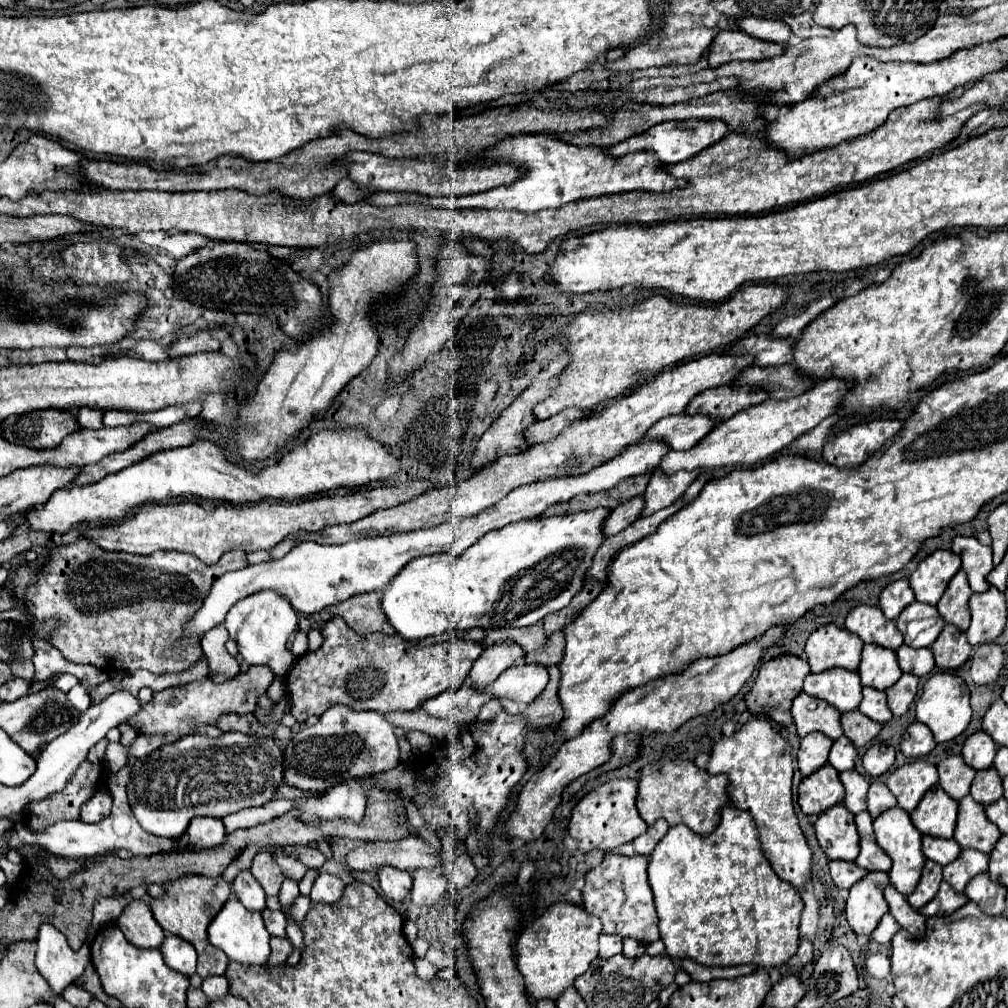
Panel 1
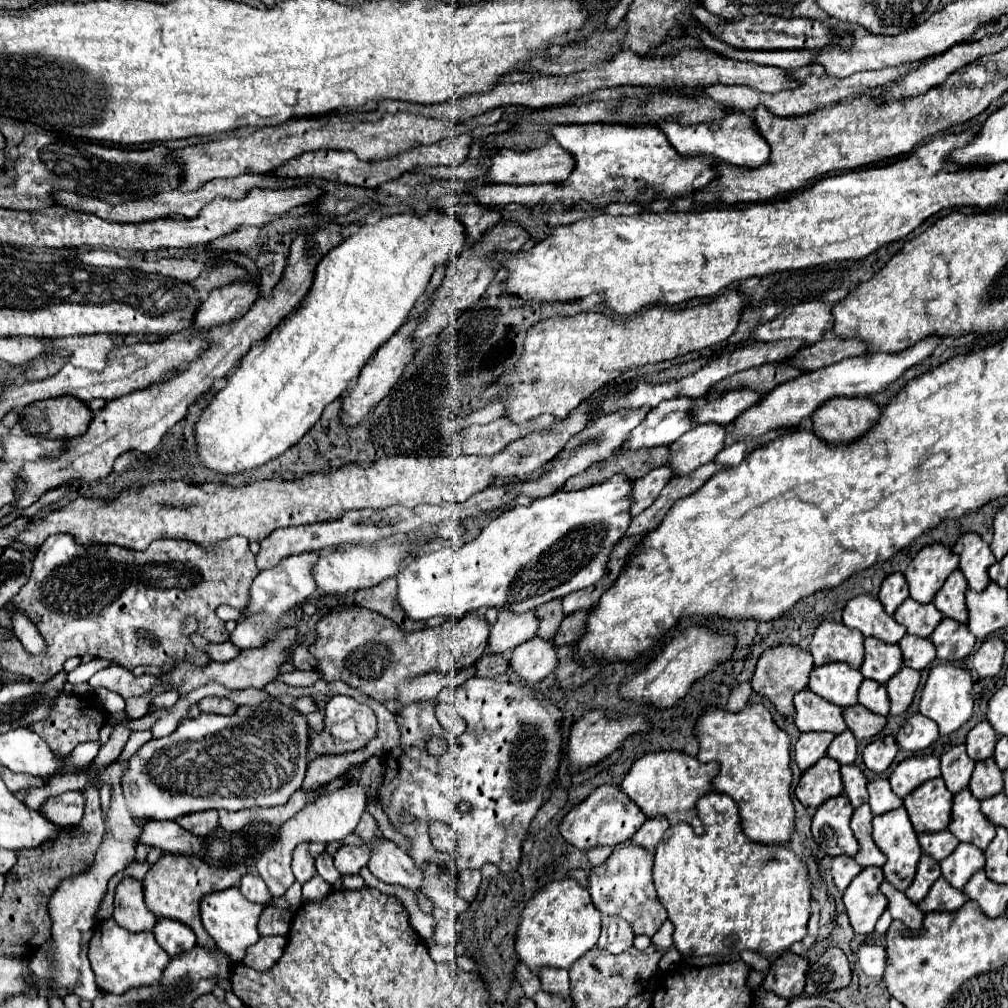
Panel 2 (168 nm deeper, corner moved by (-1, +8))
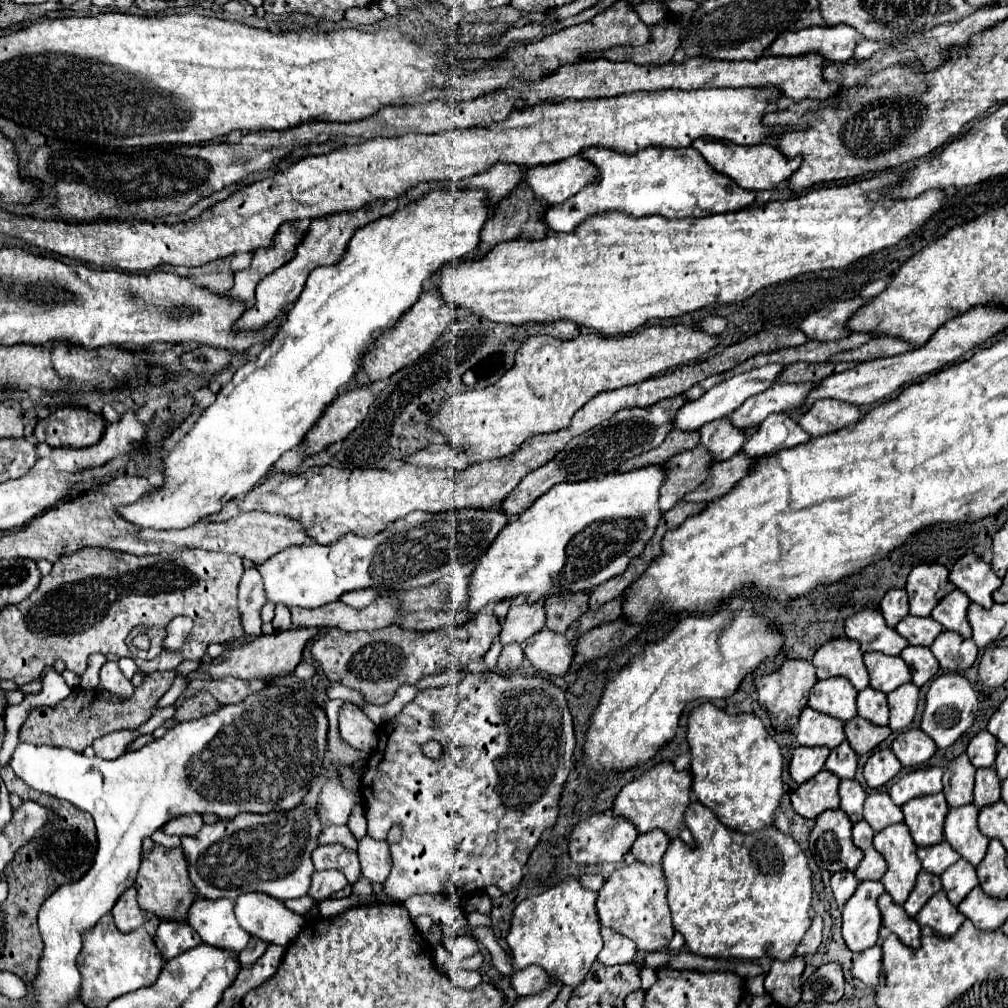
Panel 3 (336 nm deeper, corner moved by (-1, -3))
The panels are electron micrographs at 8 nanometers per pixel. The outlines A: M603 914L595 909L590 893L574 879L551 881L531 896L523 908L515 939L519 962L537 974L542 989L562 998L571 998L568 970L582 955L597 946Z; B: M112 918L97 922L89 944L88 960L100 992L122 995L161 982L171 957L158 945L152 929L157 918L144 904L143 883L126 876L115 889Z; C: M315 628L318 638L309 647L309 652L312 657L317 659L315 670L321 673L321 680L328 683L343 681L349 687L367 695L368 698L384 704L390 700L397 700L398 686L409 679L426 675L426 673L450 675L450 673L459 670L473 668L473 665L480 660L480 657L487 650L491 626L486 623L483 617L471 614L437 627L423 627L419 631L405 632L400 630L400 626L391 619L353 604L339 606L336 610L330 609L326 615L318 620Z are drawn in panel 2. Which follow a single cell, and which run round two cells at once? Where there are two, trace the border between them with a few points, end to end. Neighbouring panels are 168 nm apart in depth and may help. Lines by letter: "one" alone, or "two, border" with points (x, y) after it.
A: two, border (567, 970), (565, 968), (543, 967), (537, 974)
B: two, border (112, 918), (127, 930), (136, 932), (149, 930), (151, 932)
C: one

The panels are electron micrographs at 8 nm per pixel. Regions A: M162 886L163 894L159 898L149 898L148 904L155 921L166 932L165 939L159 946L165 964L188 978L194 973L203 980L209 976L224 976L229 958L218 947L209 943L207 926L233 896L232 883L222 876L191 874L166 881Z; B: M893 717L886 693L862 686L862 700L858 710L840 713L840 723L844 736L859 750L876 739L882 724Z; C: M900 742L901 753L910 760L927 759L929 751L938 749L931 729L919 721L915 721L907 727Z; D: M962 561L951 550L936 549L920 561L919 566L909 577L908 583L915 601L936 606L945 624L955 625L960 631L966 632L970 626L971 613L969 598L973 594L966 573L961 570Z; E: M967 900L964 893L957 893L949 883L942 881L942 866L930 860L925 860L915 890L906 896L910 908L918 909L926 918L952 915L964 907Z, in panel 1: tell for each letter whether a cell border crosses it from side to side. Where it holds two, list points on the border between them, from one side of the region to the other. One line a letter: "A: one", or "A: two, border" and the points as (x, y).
A: two, border (166, 932), (168, 931), (184, 938), (195, 949), (196, 972)
B: two, border (858, 710), (870, 717), (881, 724)
C: one
D: two, border (960, 570), (948, 581), (936, 606)
E: two, border (942, 881), (932, 899), (918, 910)

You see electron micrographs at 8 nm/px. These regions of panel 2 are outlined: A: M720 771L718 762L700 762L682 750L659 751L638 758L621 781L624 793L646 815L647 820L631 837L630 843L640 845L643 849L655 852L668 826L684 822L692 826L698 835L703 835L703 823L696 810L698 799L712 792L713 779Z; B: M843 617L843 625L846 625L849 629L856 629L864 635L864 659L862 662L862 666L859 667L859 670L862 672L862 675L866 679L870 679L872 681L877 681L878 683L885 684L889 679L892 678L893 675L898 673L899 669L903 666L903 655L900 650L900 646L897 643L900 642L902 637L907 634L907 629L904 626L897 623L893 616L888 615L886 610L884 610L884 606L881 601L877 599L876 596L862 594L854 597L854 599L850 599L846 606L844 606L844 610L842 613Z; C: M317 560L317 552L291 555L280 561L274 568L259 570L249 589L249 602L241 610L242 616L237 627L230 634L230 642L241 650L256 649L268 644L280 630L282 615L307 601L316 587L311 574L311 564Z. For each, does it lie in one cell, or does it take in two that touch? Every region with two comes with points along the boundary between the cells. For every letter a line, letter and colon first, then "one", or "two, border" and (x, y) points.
A: two, border (647, 818), (661, 814), (669, 825)
B: two, border (865, 638), (867, 636), (874, 636), (885, 642), (896, 644)
C: one

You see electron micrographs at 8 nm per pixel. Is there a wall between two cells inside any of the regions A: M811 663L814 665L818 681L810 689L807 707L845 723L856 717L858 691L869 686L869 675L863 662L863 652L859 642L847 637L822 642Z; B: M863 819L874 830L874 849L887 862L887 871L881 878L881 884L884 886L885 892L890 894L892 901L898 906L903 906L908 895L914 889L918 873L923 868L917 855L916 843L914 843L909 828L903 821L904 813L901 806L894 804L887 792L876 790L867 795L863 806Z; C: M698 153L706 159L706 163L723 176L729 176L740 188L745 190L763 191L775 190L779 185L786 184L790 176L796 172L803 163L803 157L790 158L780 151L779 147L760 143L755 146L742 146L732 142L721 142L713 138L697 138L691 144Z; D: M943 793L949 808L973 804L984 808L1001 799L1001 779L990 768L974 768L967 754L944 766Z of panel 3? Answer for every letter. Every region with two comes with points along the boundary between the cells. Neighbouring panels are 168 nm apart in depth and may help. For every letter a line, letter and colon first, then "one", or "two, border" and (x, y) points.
A: two, border (818, 679), (842, 676), (857, 691)
B: two, border (903, 821), (883, 827), (875, 833)
C: one
D: two, border (976, 768), (972, 789), (973, 802)

